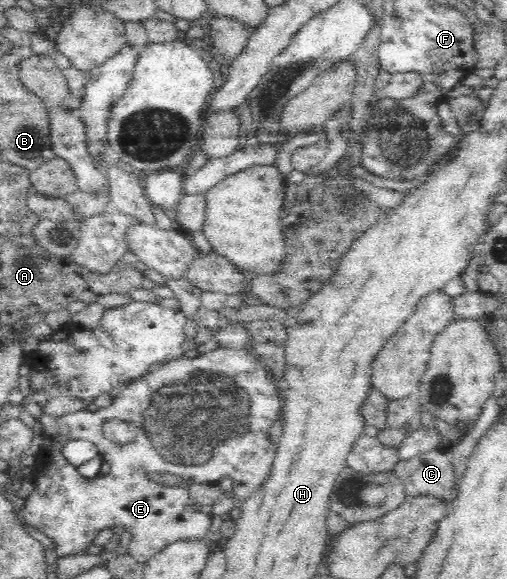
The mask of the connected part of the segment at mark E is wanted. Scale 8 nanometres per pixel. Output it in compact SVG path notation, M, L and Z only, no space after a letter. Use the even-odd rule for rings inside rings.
M217 348L194 359L183 356L162 364L123 387L113 399L113 404L105 409L99 409L95 413L83 410L64 416L42 416L43 444L34 455L36 489L18 515L52 539L55 545L52 554L57 560L84 554L88 547L95 545L95 539L103 529L115 525L126 527L126 531L133 534L128 553L136 561L145 563L174 541L206 535L211 522L209 517L194 510L196 503L191 496L194 485L217 485L220 479L231 477L234 481L233 499L244 502L268 483L281 442L281 438L277 443L272 441L270 427L277 418L281 418L284 405L285 399L278 382L246 349ZM111 421L134 426L134 437L128 441L108 439L104 428ZM76 440L86 440L98 448L98 455L102 457L105 467L95 478L88 479L80 475L78 466L70 463L63 454L64 446ZM153 472L181 477L182 485L155 484L147 477Z

